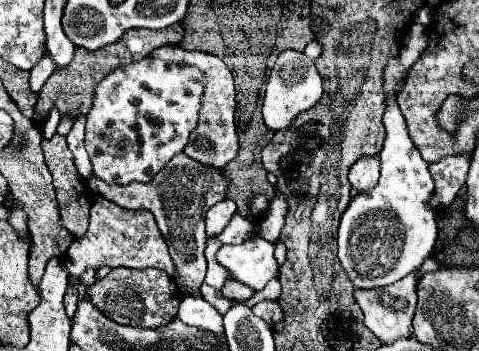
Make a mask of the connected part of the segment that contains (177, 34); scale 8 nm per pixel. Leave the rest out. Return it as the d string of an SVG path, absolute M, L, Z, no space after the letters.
M170 25L166 29L130 29L126 31L126 35L122 35L122 39L118 39L118 43L110 43L106 47L100 47L98 51L86 51L84 47L78 47L74 53L74 59L70 61L70 65L66 67L58 67L48 81L44 83L42 91L40 91L40 99L36 105L36 111L42 113L44 117L48 117L50 111L46 111L46 107L56 107L60 113L70 113L74 119L80 115L86 115L90 111L90 103L94 103L94 87L114 69L118 69L120 65L126 63L134 63L138 59L144 59L150 55L150 51L154 51L156 47L162 45L176 45L182 39L184 31L182 27Z

